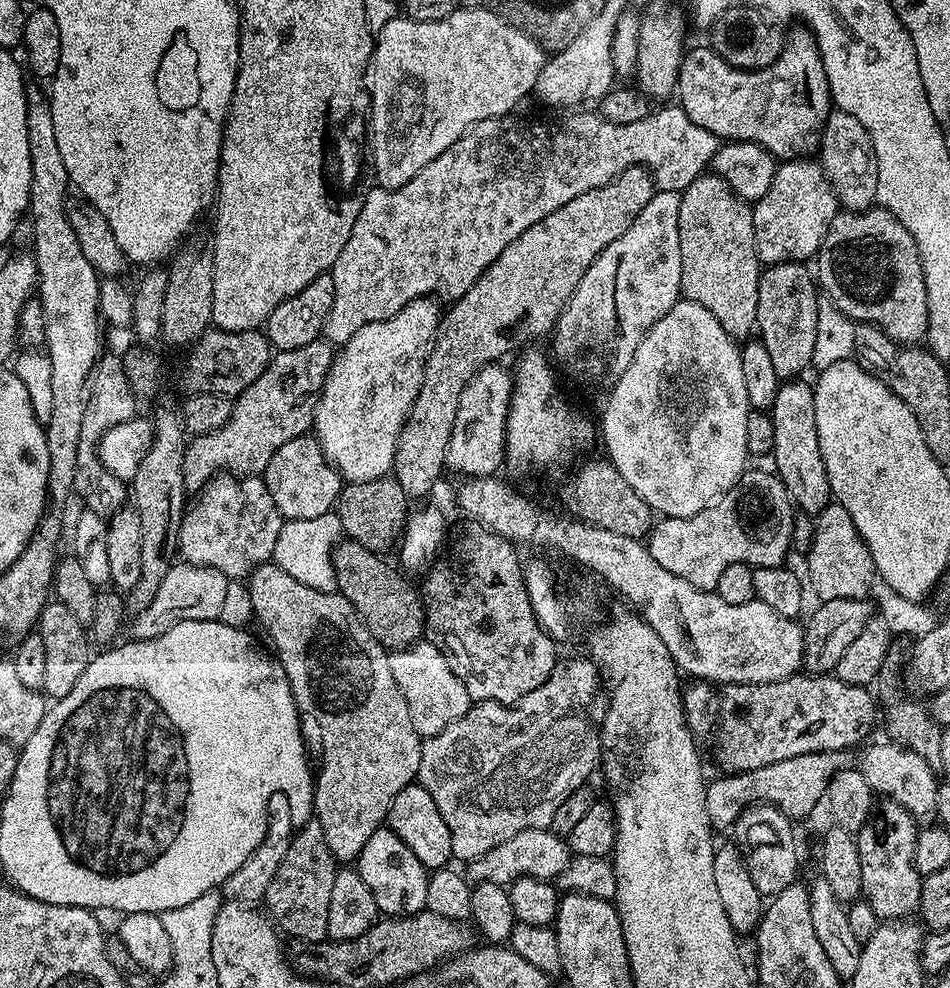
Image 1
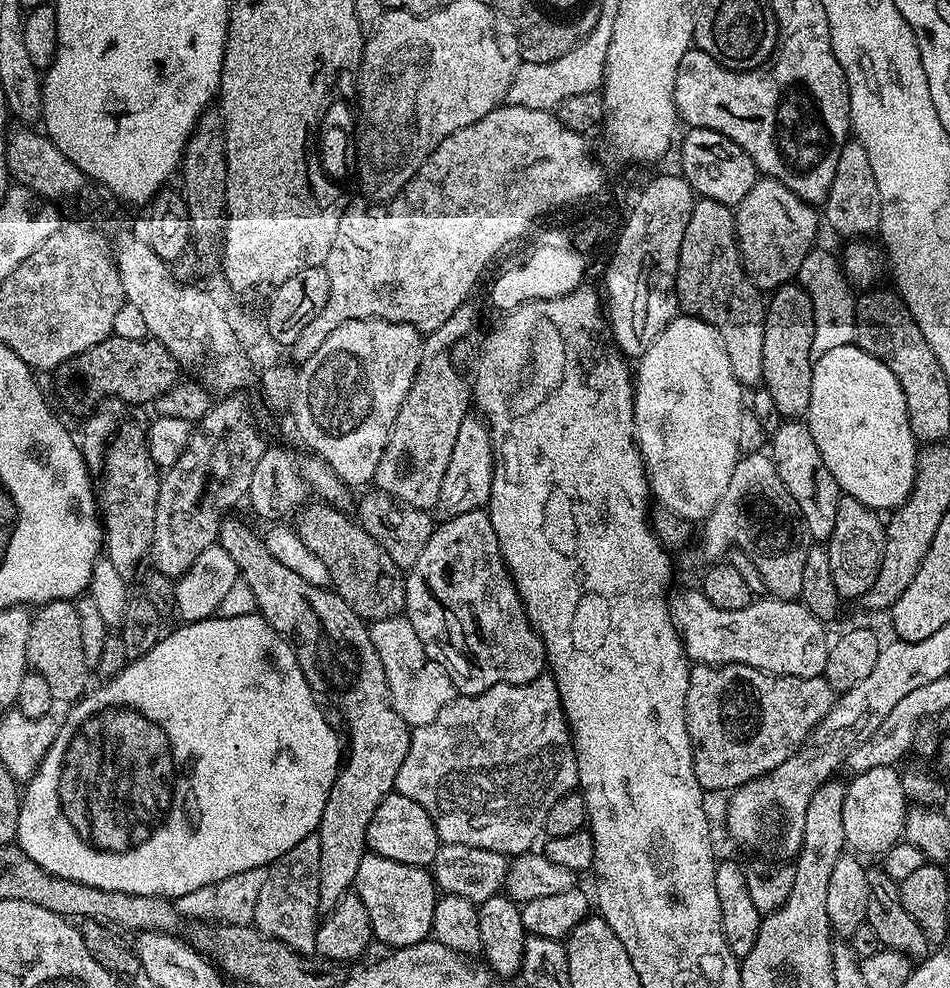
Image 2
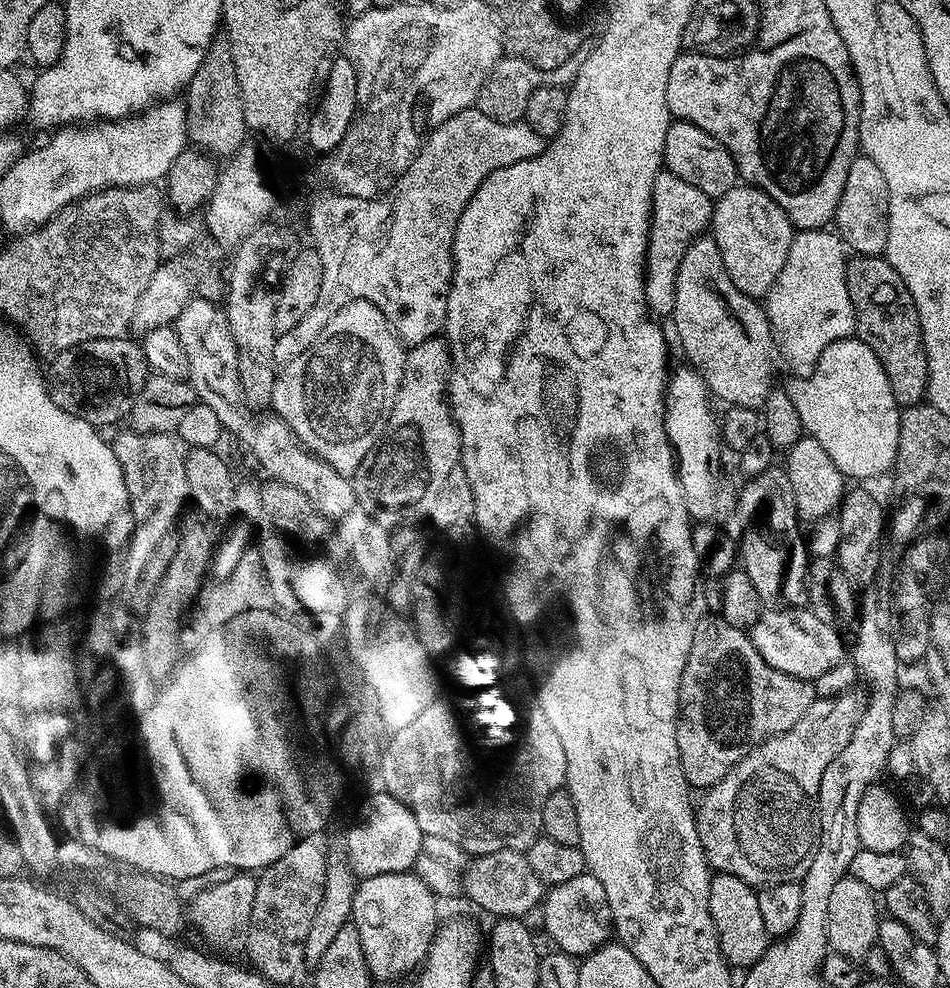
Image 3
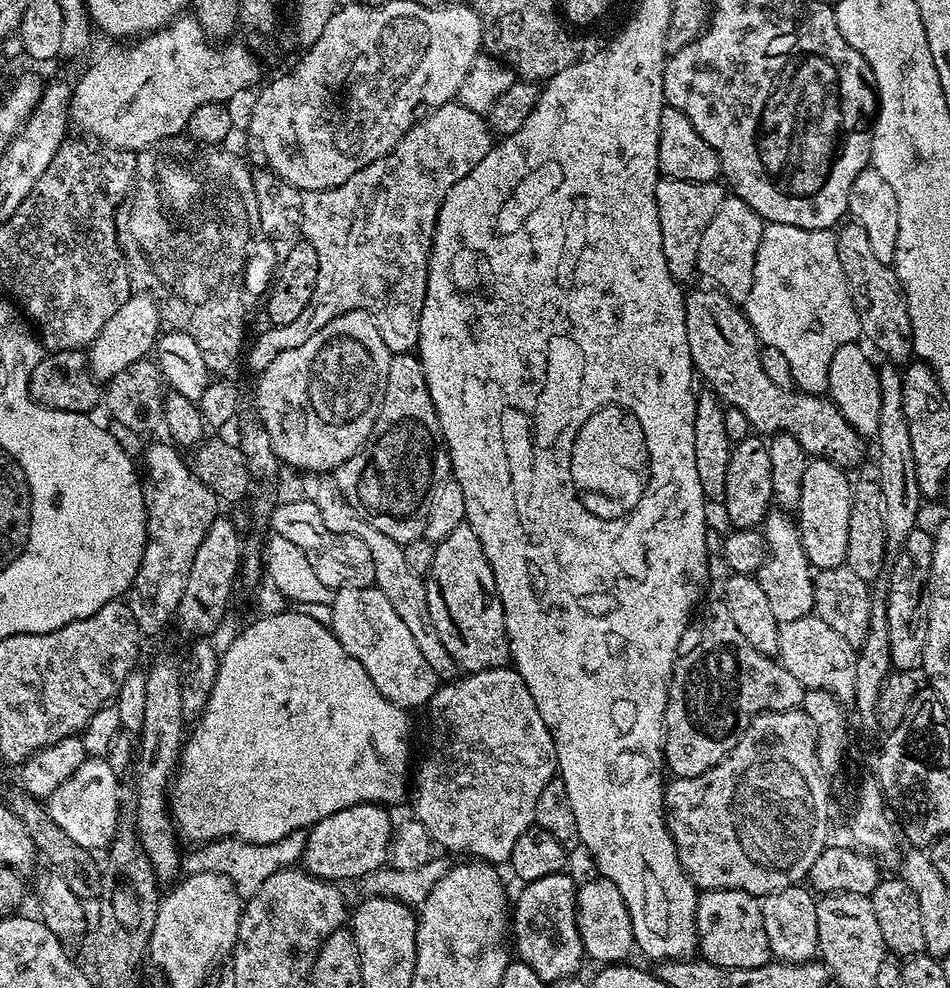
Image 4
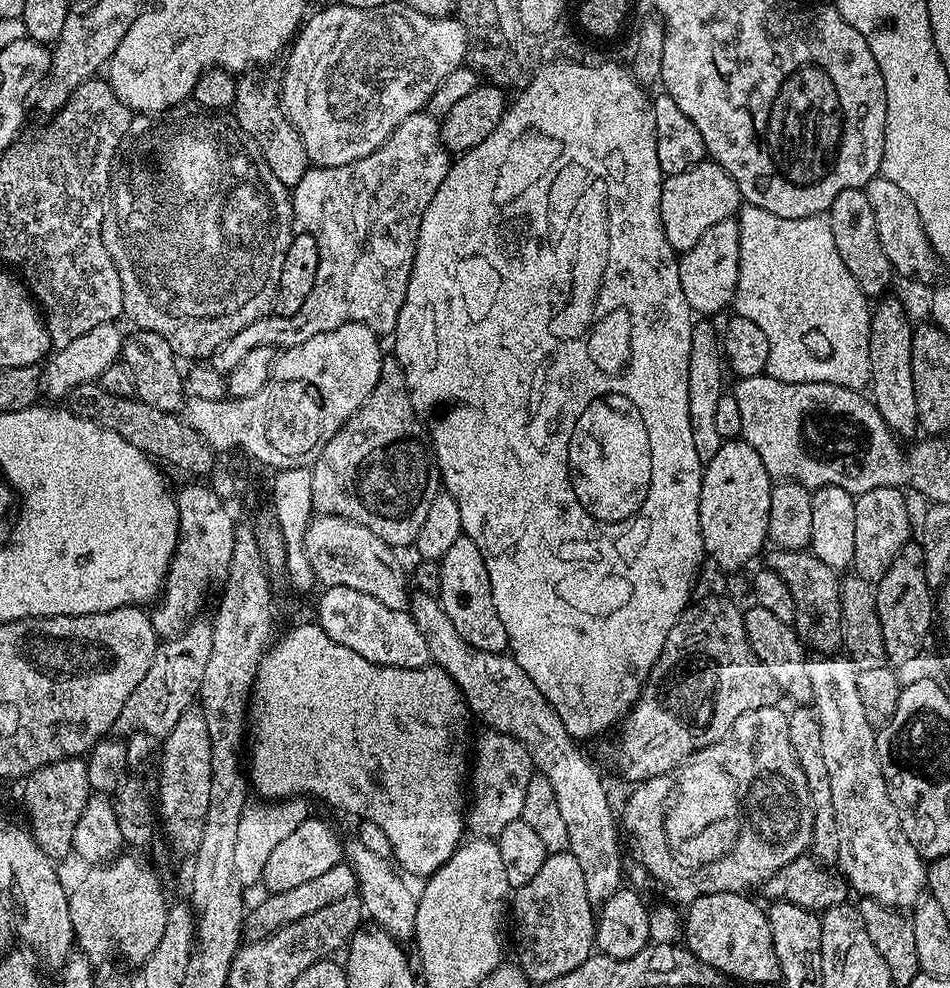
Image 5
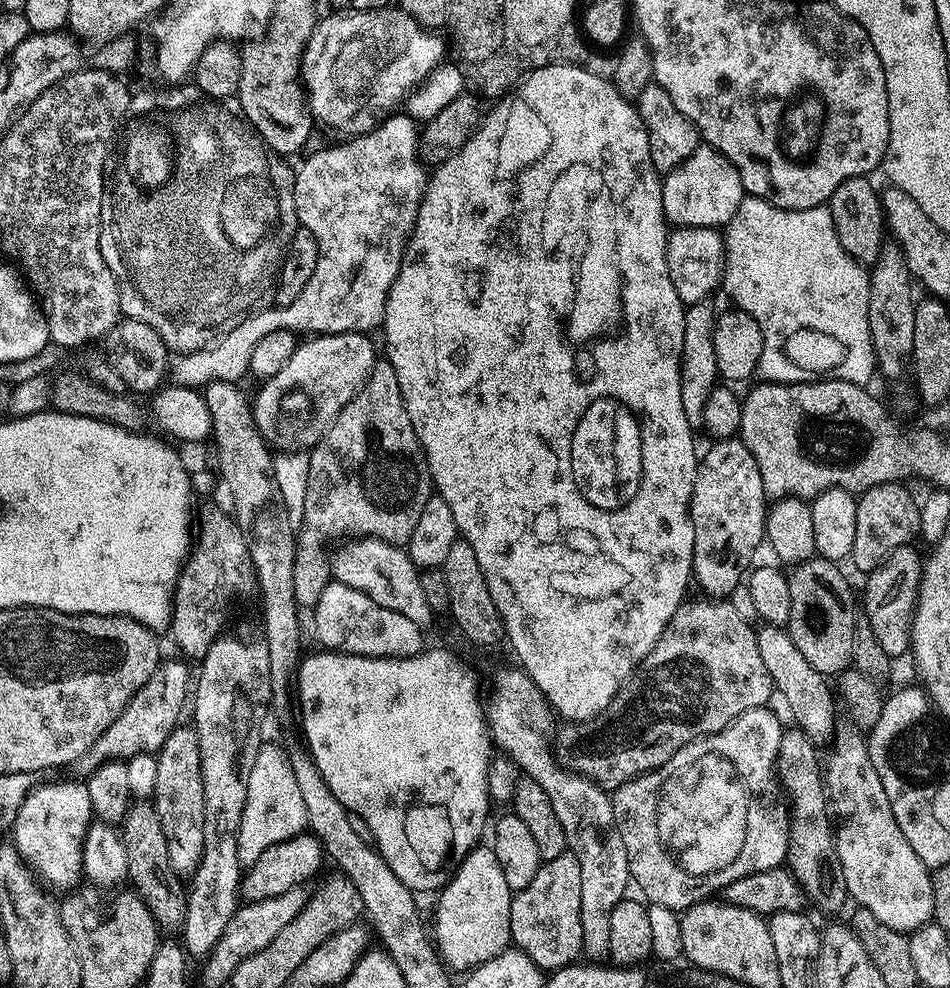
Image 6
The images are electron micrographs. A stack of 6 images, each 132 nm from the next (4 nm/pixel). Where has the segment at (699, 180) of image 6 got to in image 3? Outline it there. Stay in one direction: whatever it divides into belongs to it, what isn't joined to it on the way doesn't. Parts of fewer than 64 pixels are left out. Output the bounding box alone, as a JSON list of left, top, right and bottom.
[644,170,713,317]

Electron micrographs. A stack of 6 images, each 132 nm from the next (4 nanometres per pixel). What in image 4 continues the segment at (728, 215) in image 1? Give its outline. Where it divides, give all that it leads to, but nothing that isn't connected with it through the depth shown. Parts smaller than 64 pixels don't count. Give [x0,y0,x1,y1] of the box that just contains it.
[684,286,865,470]

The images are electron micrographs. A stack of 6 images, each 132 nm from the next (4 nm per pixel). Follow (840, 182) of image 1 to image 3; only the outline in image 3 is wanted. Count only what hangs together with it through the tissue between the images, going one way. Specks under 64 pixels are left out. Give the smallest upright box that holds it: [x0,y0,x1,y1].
[834,154,888,256]

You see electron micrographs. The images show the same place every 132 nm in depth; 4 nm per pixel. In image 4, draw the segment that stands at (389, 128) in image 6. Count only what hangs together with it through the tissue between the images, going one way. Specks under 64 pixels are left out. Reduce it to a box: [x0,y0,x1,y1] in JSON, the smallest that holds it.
[247,102,494,374]

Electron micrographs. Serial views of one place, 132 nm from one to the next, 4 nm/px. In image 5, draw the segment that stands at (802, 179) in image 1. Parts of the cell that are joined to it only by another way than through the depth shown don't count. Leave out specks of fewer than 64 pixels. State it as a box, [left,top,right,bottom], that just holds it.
[678,219,738,318]

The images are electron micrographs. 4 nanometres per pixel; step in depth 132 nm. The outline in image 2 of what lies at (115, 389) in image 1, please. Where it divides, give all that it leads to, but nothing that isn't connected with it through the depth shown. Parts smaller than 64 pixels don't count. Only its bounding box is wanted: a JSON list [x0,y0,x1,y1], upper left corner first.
[82,400,161,578]

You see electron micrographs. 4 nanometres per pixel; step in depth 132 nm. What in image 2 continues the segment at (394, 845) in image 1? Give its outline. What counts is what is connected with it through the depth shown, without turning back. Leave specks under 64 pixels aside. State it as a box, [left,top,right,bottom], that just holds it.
[354,854,438,949]

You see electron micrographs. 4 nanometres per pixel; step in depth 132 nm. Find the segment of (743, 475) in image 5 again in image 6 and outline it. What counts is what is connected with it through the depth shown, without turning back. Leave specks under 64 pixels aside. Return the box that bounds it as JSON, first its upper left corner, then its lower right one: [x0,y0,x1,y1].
[689,437,768,597]

